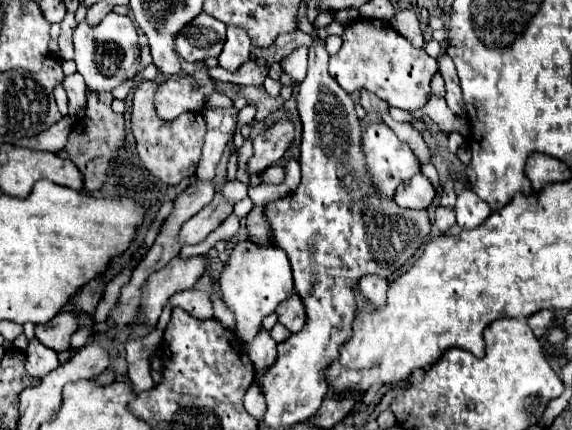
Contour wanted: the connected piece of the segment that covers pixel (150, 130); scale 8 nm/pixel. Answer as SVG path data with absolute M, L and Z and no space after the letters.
M142 81L134 93L132 101L132 133L136 137L136 149L144 163L144 167L158 177L166 185L178 185L184 179L194 179L196 167L202 155L204 135L206 135L206 121L202 113L184 113L172 121L164 121L158 117L154 107L154 95L158 83L156 81Z

